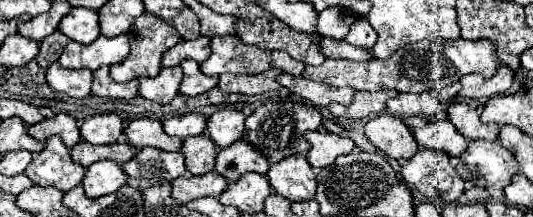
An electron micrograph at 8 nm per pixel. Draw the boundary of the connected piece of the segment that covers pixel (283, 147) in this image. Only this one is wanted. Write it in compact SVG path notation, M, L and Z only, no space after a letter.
M268 101L260 105L250 117L246 117L242 139L248 141L252 147L256 147L270 163L276 163L296 153L306 155L310 149L308 149L308 141L304 139L304 133L316 131L320 127L320 121L322 115L312 105L294 103L294 101Z

